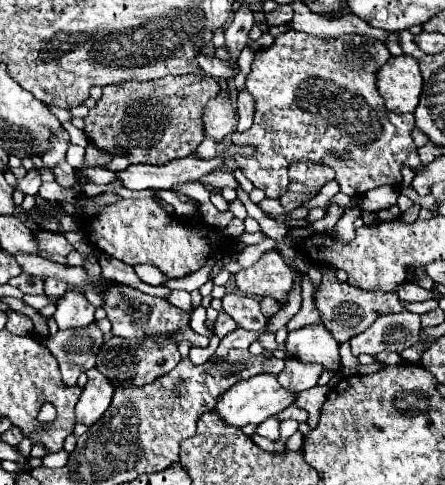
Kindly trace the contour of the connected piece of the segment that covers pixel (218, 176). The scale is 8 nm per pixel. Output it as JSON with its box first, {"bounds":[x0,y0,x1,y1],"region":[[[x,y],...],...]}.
{"bounds":[200,171,238,190],"region":[[[214,171],[212,174],[204,176],[200,182],[202,182],[202,184],[210,184],[212,188],[218,188],[218,190],[220,190],[220,188],[224,188],[224,186],[238,188],[238,182],[236,182],[236,178],[234,178],[234,174],[232,174],[231,171]]]}

